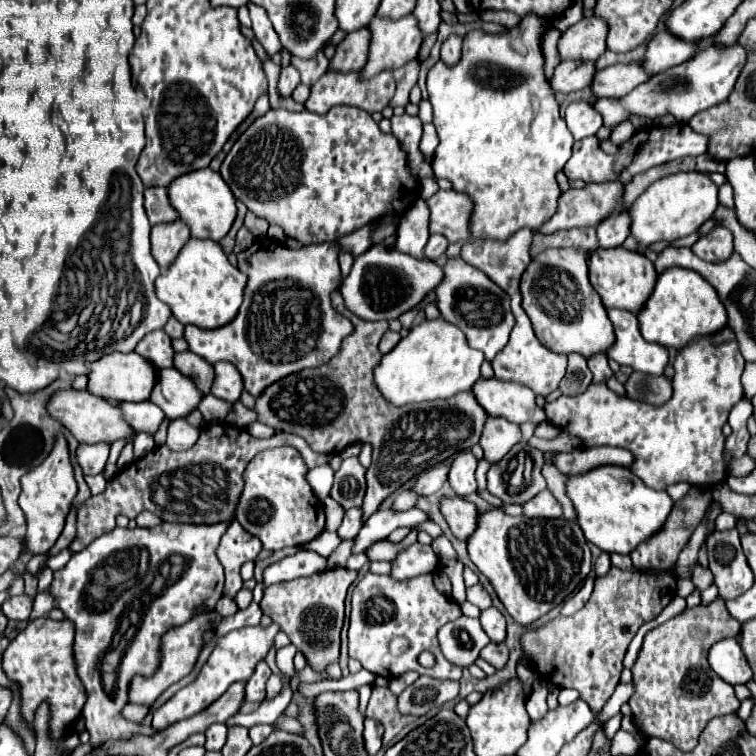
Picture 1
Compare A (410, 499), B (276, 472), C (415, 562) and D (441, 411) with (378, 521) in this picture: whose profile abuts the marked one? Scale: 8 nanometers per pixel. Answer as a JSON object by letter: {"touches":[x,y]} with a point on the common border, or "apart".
{"A":{"touches":[403,511]},"B":"apart","C":"apart","D":{"touches":[370,515]}}

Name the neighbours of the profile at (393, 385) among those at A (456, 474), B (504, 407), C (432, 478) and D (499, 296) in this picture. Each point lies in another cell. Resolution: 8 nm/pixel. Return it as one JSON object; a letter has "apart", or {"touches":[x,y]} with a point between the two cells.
{"A":"apart","B":{"touches":[474,383]},"C":"apart","D":{"touches":[464,335]}}

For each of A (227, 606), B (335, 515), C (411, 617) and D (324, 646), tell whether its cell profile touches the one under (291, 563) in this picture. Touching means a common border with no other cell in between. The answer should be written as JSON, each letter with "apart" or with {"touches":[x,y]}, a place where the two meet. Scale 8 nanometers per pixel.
{"A":"apart","B":"apart","C":"apart","D":{"touches":[296,578]}}

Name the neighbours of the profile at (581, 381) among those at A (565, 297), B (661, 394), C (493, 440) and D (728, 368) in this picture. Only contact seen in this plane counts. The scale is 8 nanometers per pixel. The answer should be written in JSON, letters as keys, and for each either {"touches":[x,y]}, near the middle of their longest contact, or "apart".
{"A":{"touches":[579,354]},"B":"apart","C":"apart","D":{"touches":[577,395]}}

